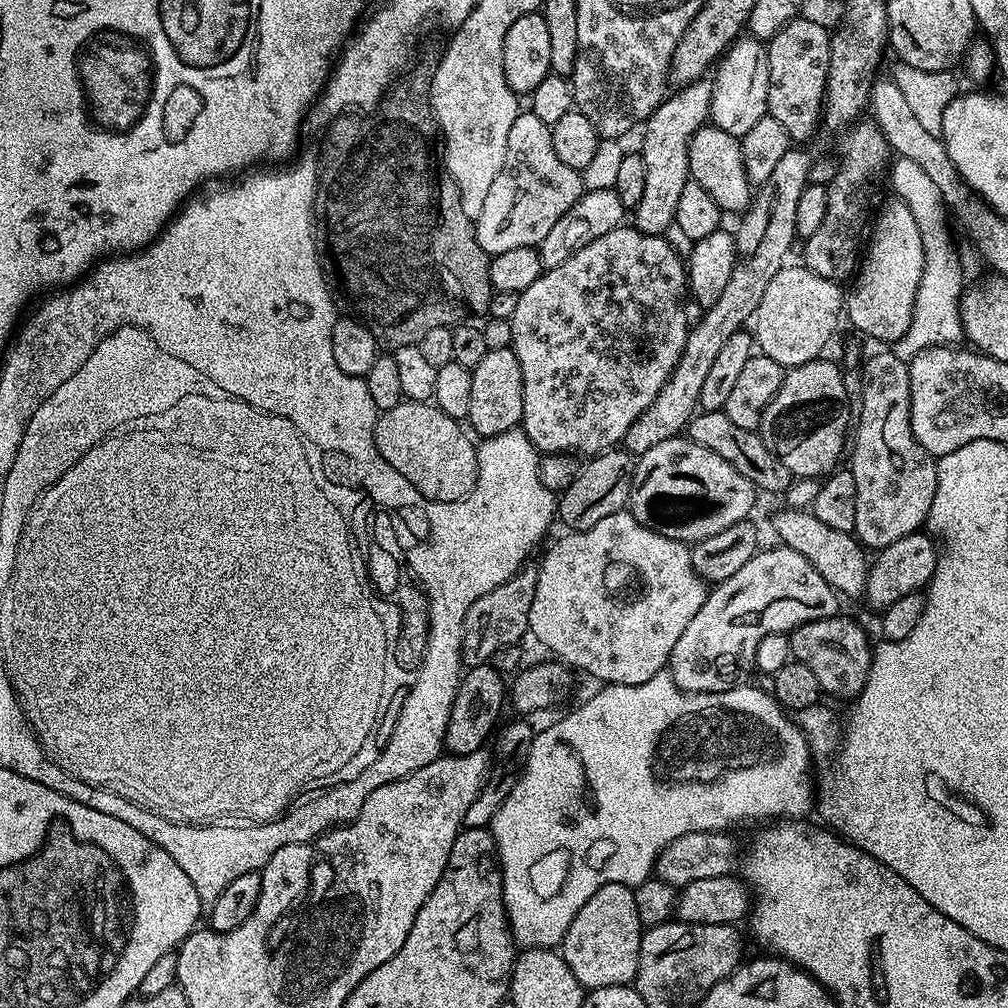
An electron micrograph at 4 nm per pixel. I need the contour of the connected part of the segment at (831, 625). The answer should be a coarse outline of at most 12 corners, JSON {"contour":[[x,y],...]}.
{"contour":[[844,614],[788,636],[825,697],[855,701],[873,645]]}

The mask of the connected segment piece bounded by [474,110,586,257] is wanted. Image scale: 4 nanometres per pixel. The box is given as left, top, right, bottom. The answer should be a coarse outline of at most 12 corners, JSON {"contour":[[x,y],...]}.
{"contour":[[521,111],[474,218],[489,257],[539,246],[584,195]]}

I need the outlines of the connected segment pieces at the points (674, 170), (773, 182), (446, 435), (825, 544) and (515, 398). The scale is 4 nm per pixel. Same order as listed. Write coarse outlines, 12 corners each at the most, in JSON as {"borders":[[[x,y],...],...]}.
{"borders":[[[712,80],[675,89],[644,121],[634,227],[664,236],[709,123]],[[789,147],[734,228],[722,298],[630,426],[627,451],[681,435],[730,334],[797,243],[813,153]],[[435,403],[380,412],[378,454],[428,500],[474,490],[478,448]],[[785,507],[783,547],[841,597],[863,597],[870,560],[850,532]],[[490,348],[472,369],[466,417],[477,437],[522,421],[522,366]]]}

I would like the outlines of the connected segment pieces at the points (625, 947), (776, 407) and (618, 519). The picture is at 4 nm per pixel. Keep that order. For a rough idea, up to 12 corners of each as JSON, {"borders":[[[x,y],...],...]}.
{"borders":[[[607,884],[574,914],[562,955],[586,990],[631,985],[642,925]],[[841,365],[787,369],[760,436],[796,478],[845,455]],[[631,511],[538,564],[528,632],[604,684],[665,671],[709,585]]]}

